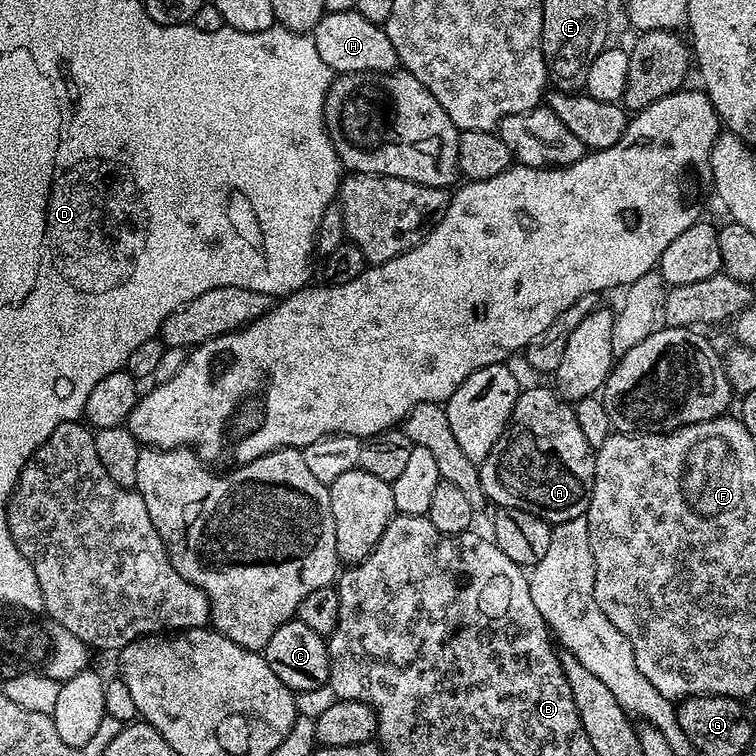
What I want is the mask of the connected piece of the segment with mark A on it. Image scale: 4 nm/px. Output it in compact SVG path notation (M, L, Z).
M525 387L521 391L503 434L478 467L485 497L493 500L496 508L526 510L555 526L587 513L596 453L578 427L575 407L549 388Z

